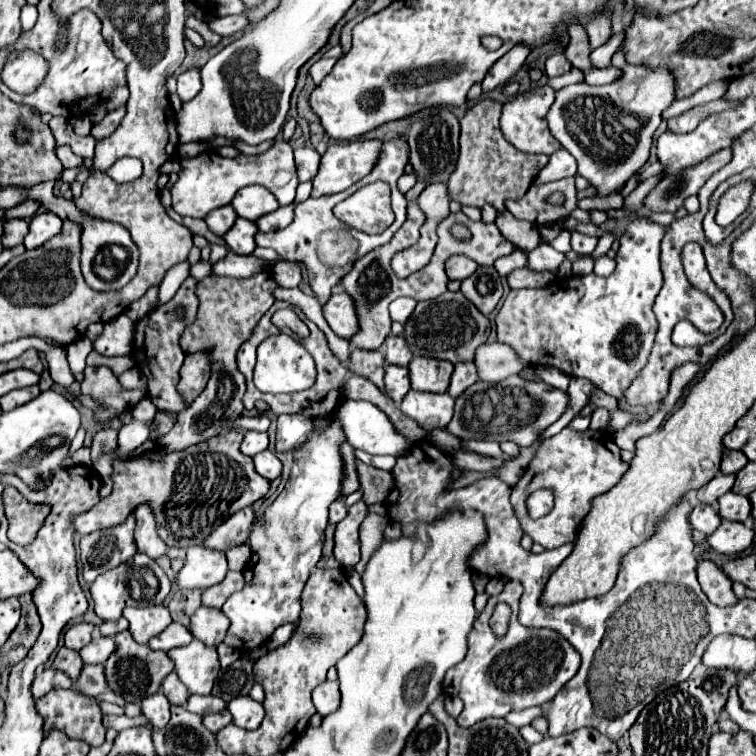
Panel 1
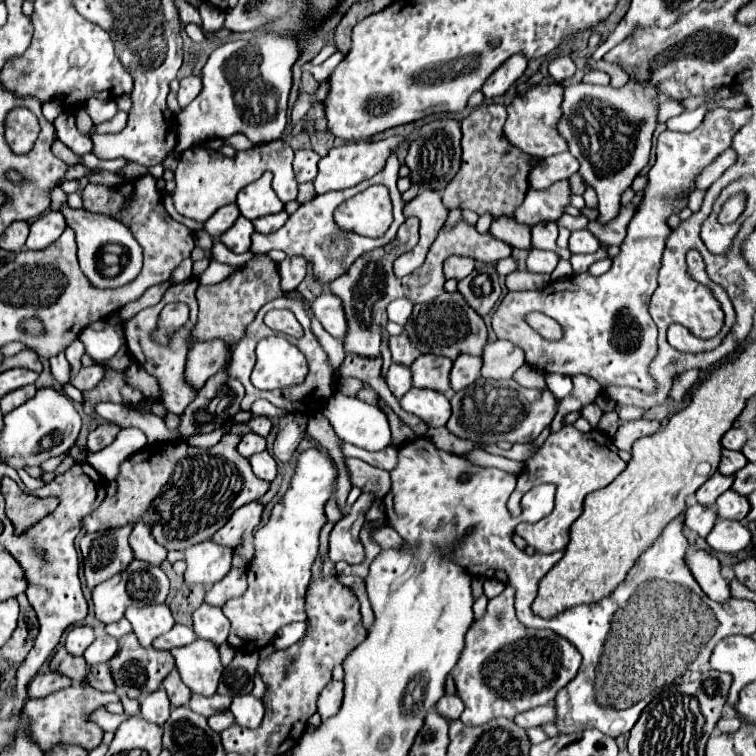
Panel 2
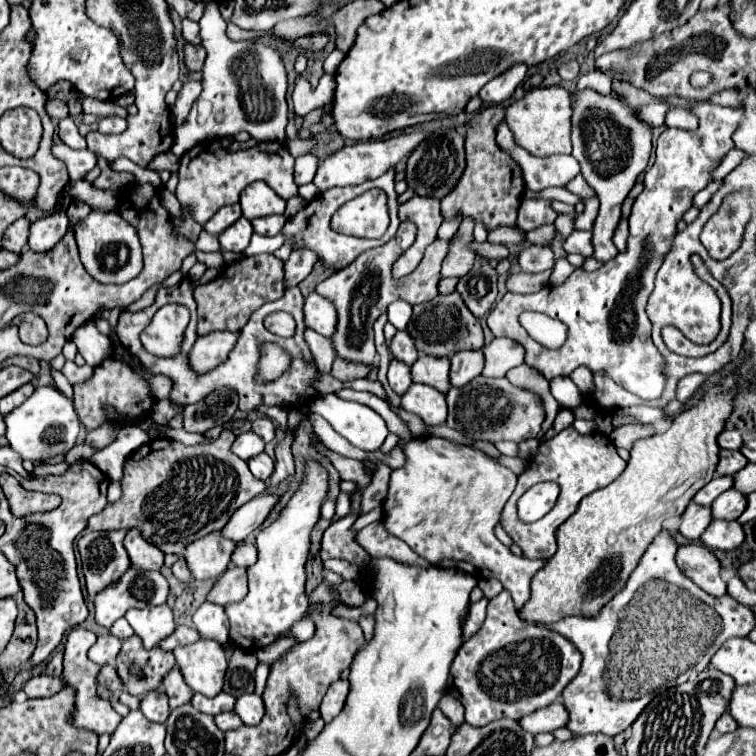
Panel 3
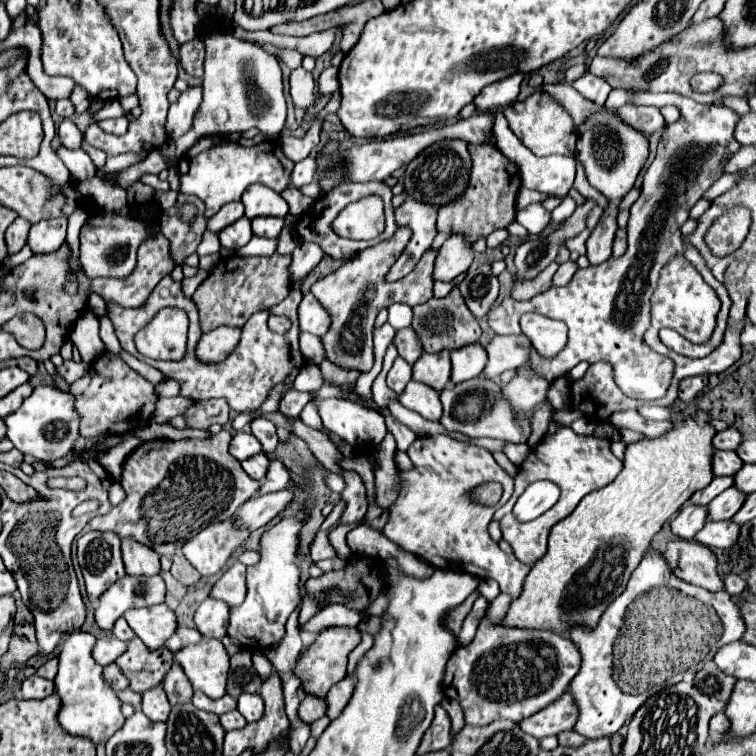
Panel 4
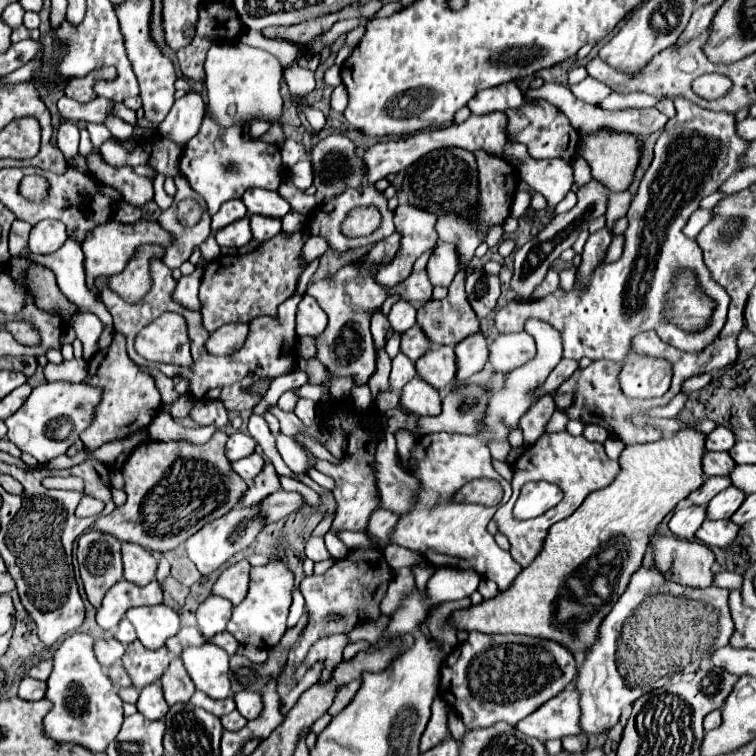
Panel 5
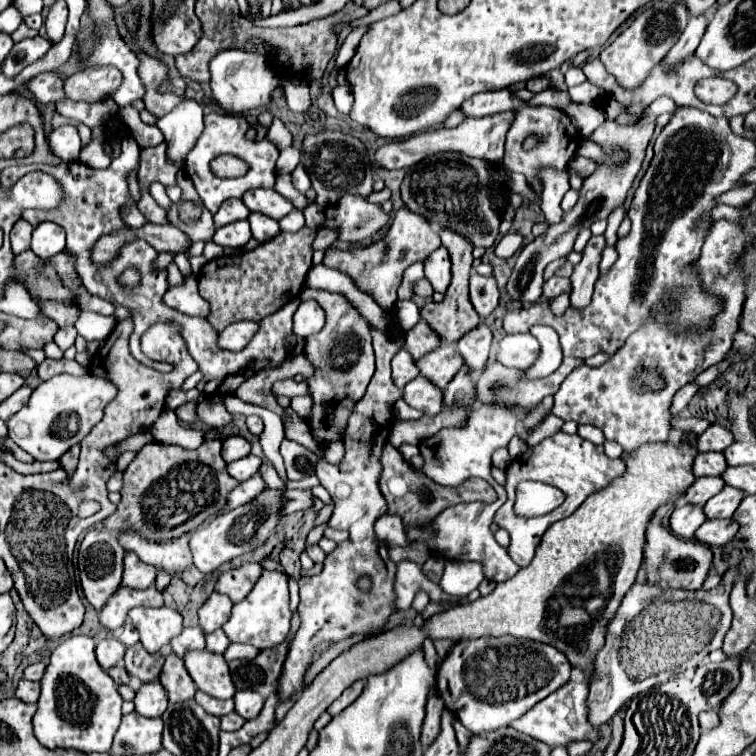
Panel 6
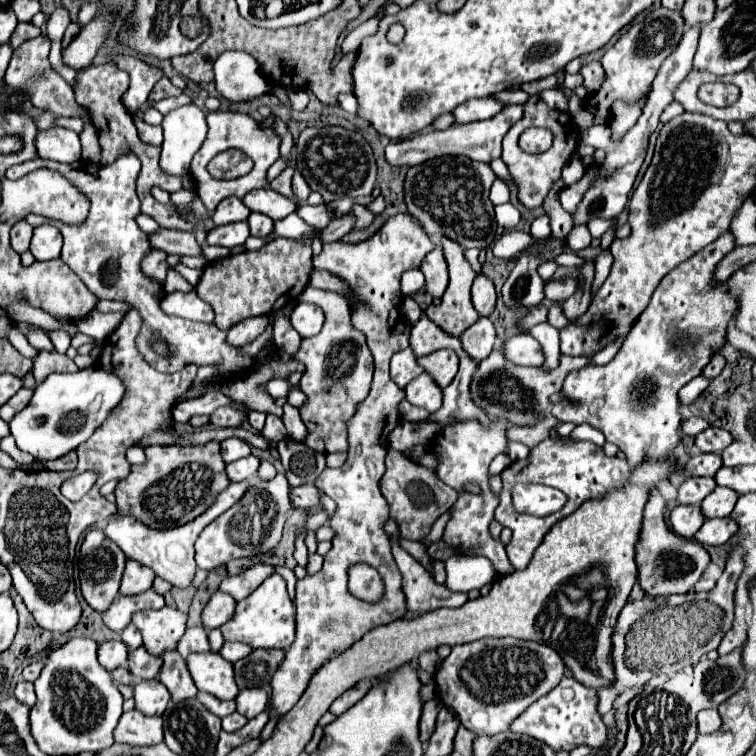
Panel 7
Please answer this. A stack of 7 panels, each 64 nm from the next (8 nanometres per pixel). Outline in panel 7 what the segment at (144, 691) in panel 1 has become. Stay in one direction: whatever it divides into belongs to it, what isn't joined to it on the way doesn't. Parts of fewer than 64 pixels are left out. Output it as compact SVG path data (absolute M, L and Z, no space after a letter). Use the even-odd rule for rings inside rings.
M144 646L128 652L128 670L132 672L132 676L140 680L152 680L158 676L160 668L162 668L162 658L148 654Z

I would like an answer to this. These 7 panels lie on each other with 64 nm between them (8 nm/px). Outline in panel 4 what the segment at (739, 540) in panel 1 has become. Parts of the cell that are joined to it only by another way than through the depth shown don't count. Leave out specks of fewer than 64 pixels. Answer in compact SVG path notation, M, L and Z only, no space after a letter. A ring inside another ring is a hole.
M708 520L704 528L696 534L696 540L708 548L732 548L738 540L740 526L732 520L726 522L712 522Z

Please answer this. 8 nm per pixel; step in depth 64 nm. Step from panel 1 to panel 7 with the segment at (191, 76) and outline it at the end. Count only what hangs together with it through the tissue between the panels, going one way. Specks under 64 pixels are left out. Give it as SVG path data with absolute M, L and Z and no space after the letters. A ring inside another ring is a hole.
M194 102L180 106L164 116L162 128L164 128L160 156L162 170L178 176L188 174L190 160L204 142L204 136L208 132L204 112Z

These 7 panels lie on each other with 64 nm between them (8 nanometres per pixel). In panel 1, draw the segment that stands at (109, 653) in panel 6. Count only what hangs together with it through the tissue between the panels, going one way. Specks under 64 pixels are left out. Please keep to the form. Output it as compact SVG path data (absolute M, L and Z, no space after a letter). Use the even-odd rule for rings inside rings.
M96 636L90 644L80 648L80 658L84 664L104 664L108 656L114 652L114 638Z

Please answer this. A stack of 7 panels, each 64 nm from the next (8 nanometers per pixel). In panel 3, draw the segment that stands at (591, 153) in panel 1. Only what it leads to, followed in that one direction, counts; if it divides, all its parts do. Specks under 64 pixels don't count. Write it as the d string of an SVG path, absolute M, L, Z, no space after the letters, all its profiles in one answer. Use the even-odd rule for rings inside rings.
M588 88L572 92L572 156L582 166L582 176L600 198L600 212L594 222L594 258L608 262L619 251L612 244L614 228L620 220L620 206L632 190L638 174L646 168L652 150L652 126L646 124L638 112L624 104L624 98L614 92L600 96Z

